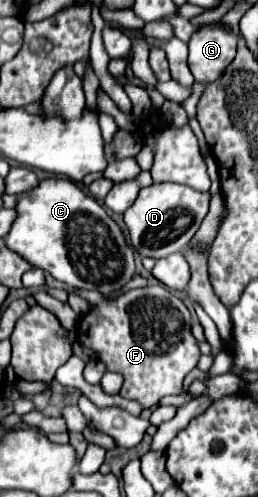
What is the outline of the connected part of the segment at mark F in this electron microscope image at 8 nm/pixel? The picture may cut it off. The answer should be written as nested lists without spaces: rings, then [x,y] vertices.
[[[151,285],[141,289],[131,289],[117,297],[113,303],[105,301],[97,291],[77,291],[91,303],[91,309],[81,317],[77,339],[85,347],[91,347],[99,353],[99,359],[107,365],[107,371],[121,371],[125,383],[121,387],[121,397],[135,399],[141,403],[143,409],[155,407],[167,395],[181,395],[181,383],[185,375],[195,369],[199,361],[199,347],[195,337],[191,335],[191,313],[183,305],[181,299],[171,295],[165,287]]]

